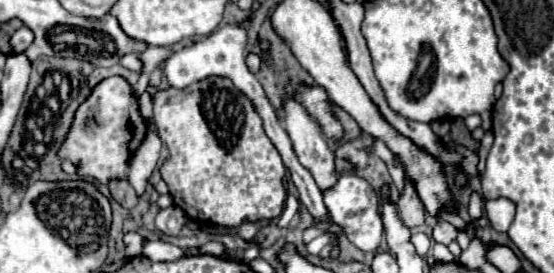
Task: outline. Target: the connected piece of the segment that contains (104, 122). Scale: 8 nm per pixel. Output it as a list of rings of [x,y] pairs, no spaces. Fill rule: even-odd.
[[[109,76],[95,84],[85,102],[77,108],[73,124],[59,146],[59,158],[71,160],[77,166],[79,176],[91,176],[101,184],[111,180],[125,180],[129,160],[143,144],[147,122],[141,116],[139,100],[133,94],[131,84],[123,76]]]

